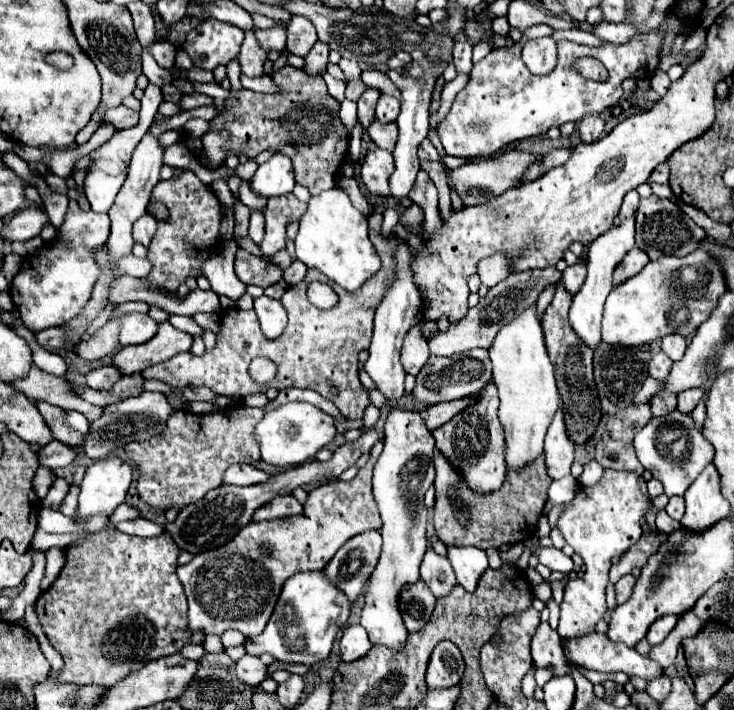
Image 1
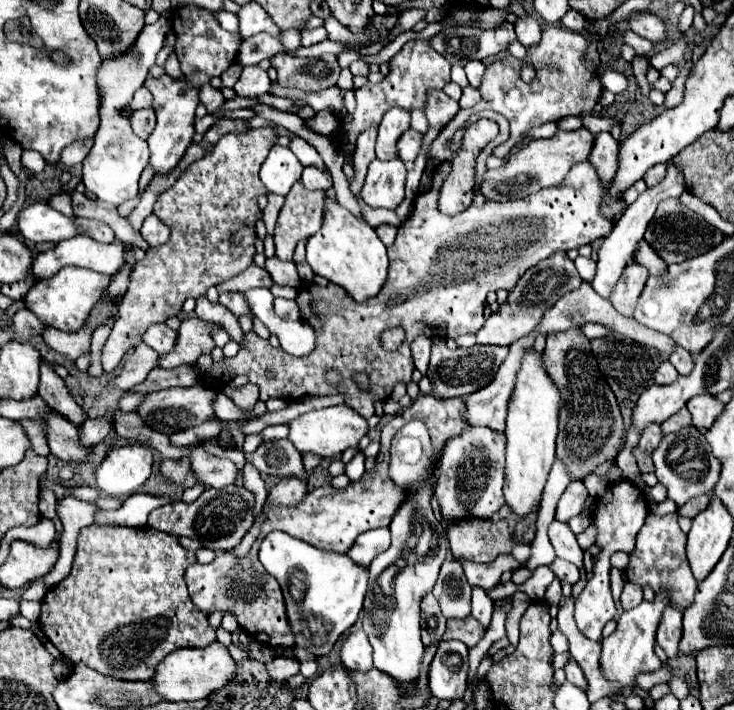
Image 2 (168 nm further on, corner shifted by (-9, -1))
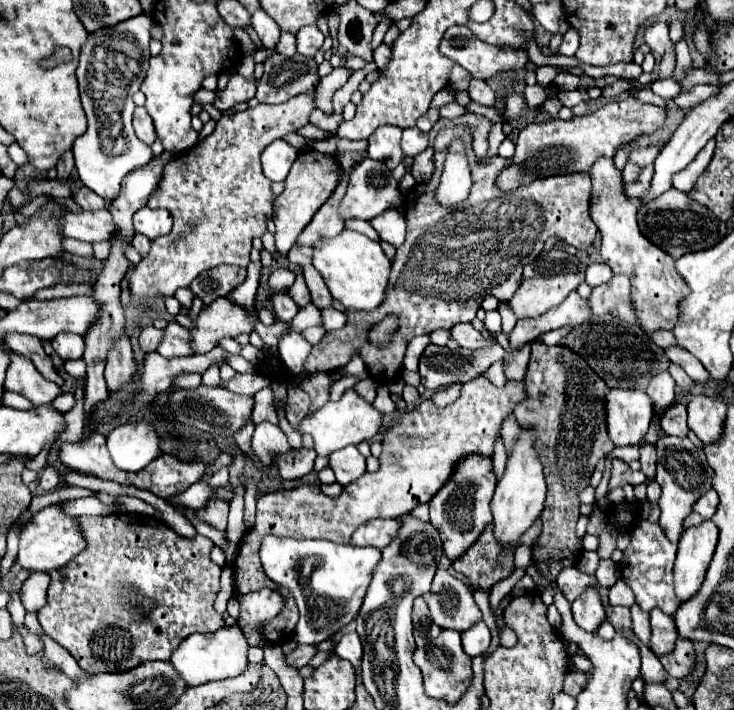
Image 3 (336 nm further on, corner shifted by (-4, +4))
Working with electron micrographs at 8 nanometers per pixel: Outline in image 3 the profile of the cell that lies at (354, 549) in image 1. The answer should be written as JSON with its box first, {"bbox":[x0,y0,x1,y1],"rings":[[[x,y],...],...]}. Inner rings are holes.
{"bbox":[350,519,400,549],"rings":[[[372,519],[354,531],[354,535],[350,537],[350,545],[384,549],[396,535],[398,527],[400,527],[398,519]]]}

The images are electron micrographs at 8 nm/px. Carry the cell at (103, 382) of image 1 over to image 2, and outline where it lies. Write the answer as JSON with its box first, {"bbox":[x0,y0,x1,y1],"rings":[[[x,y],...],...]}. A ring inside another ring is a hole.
{"bbox":[109,342,159,392],"rings":[[[141,342],[135,348],[135,352],[127,358],[119,376],[109,380],[109,384],[115,388],[121,388],[123,392],[131,390],[133,386],[141,384],[147,378],[147,374],[157,366],[157,360],[159,360],[159,354],[155,350],[151,350],[145,342]]]}

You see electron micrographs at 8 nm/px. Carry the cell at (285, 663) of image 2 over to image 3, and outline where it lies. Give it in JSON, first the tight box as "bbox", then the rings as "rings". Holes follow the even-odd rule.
{"bbox":[286,645,316,669],"rings":[[[298,645],[290,655],[286,655],[286,663],[294,669],[300,669],[314,657],[314,653],[316,653],[314,645]]]}

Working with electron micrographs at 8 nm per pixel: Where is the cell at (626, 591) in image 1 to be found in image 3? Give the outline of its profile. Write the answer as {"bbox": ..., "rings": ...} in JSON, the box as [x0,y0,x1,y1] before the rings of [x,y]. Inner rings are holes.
{"bbox":[608,579,636,607],"rings":[[[622,579],[616,581],[614,587],[610,587],[610,595],[608,597],[610,597],[610,605],[626,605],[626,607],[632,607],[636,603],[632,589]]]}

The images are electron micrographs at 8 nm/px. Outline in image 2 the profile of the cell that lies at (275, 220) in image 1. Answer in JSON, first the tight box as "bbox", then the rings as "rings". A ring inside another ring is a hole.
{"bbox":[275,180,325,260],"rings":[[[301,180],[293,184],[275,226],[277,258],[291,260],[299,240],[311,238],[321,228],[325,190],[307,190]]]}

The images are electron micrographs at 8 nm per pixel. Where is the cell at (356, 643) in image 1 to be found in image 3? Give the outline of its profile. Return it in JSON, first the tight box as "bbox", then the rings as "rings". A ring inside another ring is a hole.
{"bbox":[334,631,362,667],"rings":[[[356,631],[344,633],[342,639],[338,641],[338,645],[334,647],[334,653],[346,661],[352,663],[352,667],[360,667],[362,661],[362,641],[358,637]]]}

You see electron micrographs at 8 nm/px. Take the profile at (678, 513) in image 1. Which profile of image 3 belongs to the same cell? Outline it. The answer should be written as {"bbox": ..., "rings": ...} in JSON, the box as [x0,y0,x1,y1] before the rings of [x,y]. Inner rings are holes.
{"bbox":[694,489,718,519],"rings":[[[714,489],[706,491],[696,503],[694,503],[694,511],[700,513],[704,519],[710,519],[716,513],[718,507],[718,493]]]}

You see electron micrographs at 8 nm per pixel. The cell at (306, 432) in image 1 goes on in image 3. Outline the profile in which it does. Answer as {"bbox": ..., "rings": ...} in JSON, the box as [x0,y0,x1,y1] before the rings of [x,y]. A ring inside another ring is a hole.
{"bbox":[294,389,382,455],"rings":[[[348,389],[340,401],[332,403],[328,401],[326,405],[322,405],[314,415],[304,417],[302,423],[298,423],[294,429],[302,435],[312,435],[316,447],[318,447],[318,455],[330,455],[336,449],[342,449],[346,445],[358,445],[360,441],[368,441],[370,437],[374,437],[378,433],[382,425],[382,415],[364,399],[360,399],[352,389]]]}

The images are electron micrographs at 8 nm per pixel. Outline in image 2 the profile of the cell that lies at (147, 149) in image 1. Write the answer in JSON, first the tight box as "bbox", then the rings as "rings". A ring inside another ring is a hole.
{"bbox":[145,8,241,174],"rings":[[[199,8],[199,18],[171,18],[171,24],[175,30],[175,52],[181,62],[183,78],[173,80],[171,76],[161,76],[145,80],[145,88],[153,94],[153,110],[157,114],[157,126],[147,140],[151,150],[149,164],[157,174],[173,170],[179,158],[191,146],[195,136],[195,108],[199,104],[199,88],[209,84],[213,76],[221,76],[237,60],[241,46],[241,36],[223,30],[215,16],[203,8]]]}

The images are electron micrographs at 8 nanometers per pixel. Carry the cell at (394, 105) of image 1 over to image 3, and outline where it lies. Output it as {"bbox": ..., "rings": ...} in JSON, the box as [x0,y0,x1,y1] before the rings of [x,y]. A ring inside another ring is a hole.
{"bbox":[368,125,402,169],"rings":[[[380,125],[374,135],[368,137],[368,157],[386,163],[390,169],[394,169],[402,159],[400,149],[400,137],[402,129],[396,125]]]}

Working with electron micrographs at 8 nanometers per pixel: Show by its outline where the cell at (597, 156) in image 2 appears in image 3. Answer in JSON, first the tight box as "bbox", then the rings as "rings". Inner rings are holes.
{"bbox":[590,157,688,331],"rings":[[[600,157],[592,169],[592,197],[590,197],[590,217],[602,233],[600,255],[612,273],[626,273],[632,279],[632,301],[636,315],[646,331],[674,329],[678,319],[678,303],[688,295],[688,287],[674,269],[674,259],[660,247],[652,245],[638,229],[636,223],[636,203],[626,197],[622,173],[616,169],[612,157]]]}

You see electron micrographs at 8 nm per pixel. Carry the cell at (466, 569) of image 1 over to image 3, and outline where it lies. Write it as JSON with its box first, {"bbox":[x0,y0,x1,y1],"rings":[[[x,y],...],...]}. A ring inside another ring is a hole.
{"bbox":[462,621,490,657],"rings":[[[478,621],[478,625],[472,625],[466,633],[462,633],[462,647],[470,657],[484,653],[488,645],[490,645],[490,629],[486,627],[484,621]]]}

